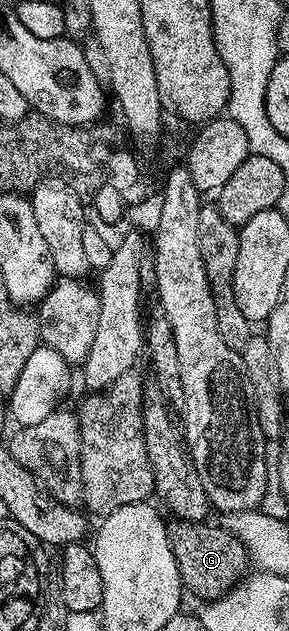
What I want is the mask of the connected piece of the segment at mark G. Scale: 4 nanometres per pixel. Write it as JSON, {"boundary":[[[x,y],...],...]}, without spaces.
{"boundary":[[[178,520],[172,521],[169,526],[171,535],[171,547],[173,548],[173,556],[179,565],[181,572],[181,580],[184,587],[188,591],[191,590],[197,597],[202,600],[212,600],[222,597],[236,585],[242,582],[249,574],[249,559],[247,549],[241,544],[241,540],[237,540],[230,530],[223,529],[222,525],[207,526],[203,522],[181,522]]]}

